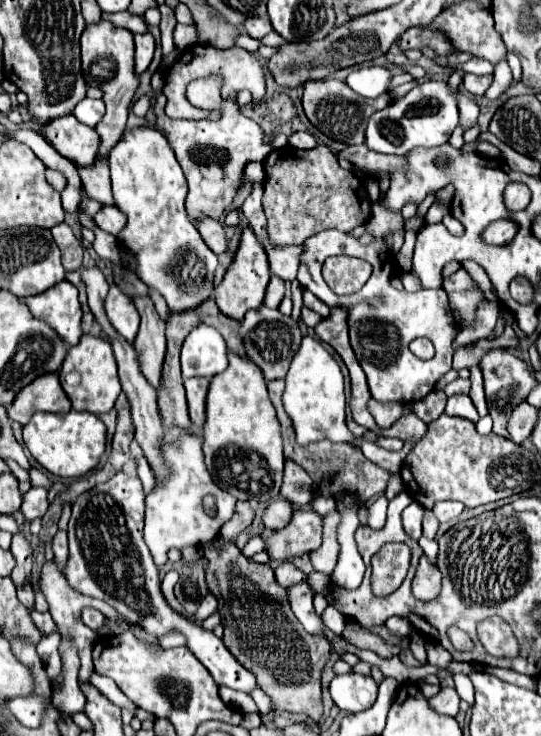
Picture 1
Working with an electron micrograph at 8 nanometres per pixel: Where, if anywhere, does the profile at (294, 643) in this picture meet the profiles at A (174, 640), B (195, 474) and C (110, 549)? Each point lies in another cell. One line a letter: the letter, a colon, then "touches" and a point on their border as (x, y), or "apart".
A: apart
B: touches (210, 539)
C: touches (239, 662)

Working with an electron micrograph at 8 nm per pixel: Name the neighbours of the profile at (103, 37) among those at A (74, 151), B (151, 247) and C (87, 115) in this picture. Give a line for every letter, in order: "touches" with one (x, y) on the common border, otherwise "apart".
A: touches (100, 141)
B: touches (114, 146)
C: touches (103, 114)

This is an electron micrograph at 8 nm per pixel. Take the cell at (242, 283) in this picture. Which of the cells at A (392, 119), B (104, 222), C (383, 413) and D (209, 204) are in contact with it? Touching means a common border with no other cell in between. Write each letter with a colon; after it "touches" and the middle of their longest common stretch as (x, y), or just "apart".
A: apart
B: apart
C: apart
D: apart

